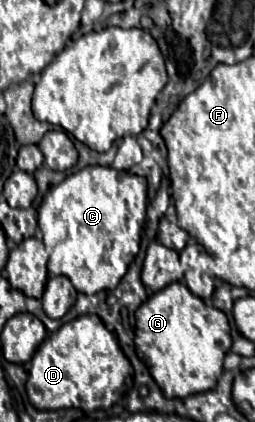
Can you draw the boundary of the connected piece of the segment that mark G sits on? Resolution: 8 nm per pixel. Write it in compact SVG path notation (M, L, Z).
M176 281L162 291L156 291L136 311L134 345L164 397L176 399L216 387L216 381L224 371L224 355L232 347L232 337L226 315L220 309L206 305L200 297L192 295L184 283Z

